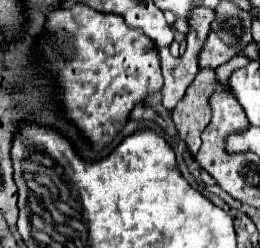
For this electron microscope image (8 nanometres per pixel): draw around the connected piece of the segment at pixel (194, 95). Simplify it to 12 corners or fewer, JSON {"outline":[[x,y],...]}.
{"outline":[[215,68],[199,70],[183,100],[171,112],[191,154],[211,122],[217,90],[231,94],[215,78]]}

